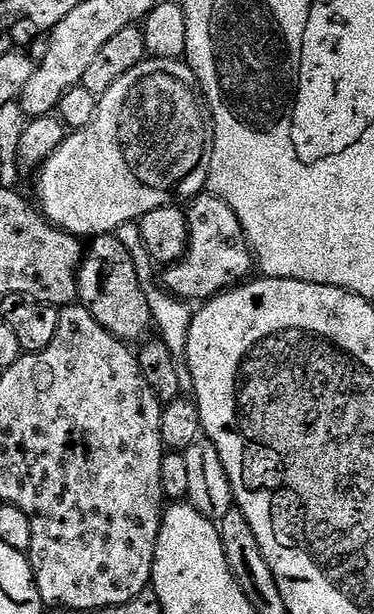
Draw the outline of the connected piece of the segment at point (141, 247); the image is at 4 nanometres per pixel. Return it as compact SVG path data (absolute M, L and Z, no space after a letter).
M128 222L120 226L115 237L124 244L131 252L131 260L135 260L135 272L139 276L139 280L145 289L147 296L147 304L151 304L151 316L153 317L153 326L159 335L159 339L167 346L171 356L174 357L176 375L179 376L179 388L182 395L189 396L193 394L193 377L191 376L191 364L187 356L187 336L191 332L191 324L193 323L194 307L190 303L185 302L181 298L170 294L164 285L159 284L153 279L153 270L155 263L148 250L145 247L143 236L141 235L141 227L137 222Z

